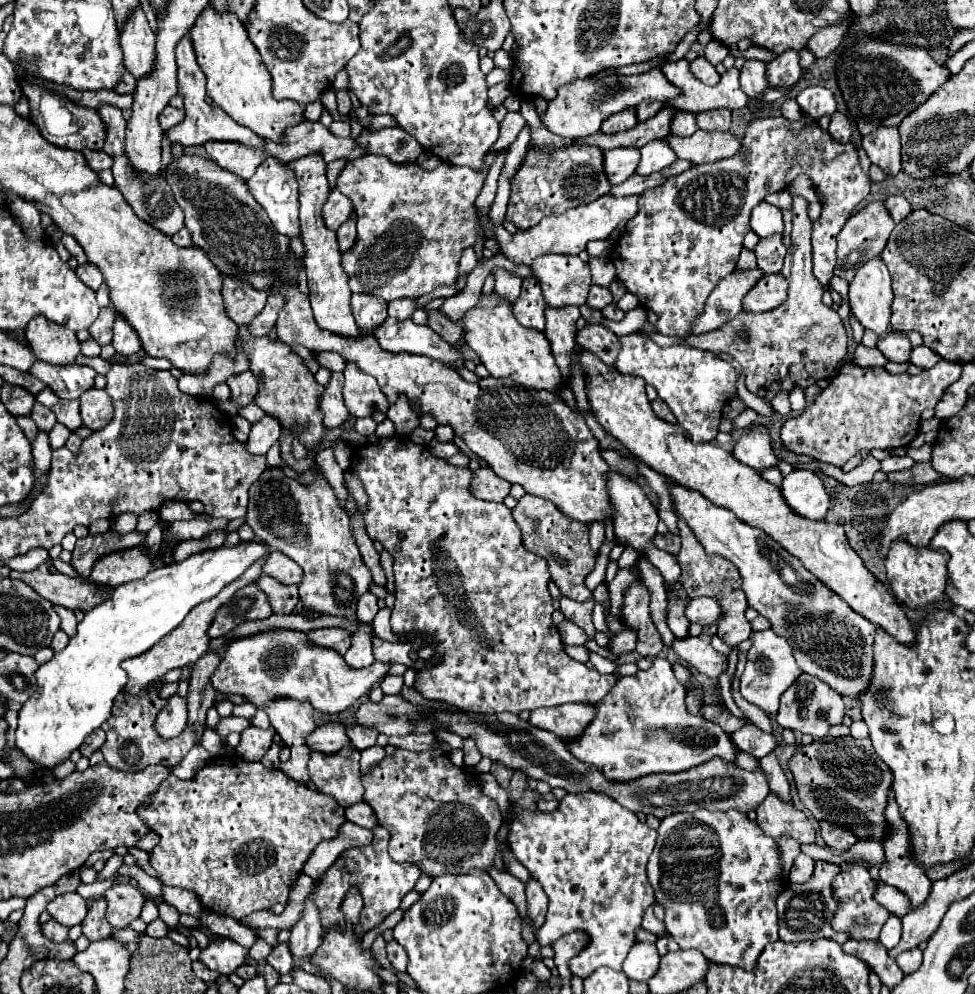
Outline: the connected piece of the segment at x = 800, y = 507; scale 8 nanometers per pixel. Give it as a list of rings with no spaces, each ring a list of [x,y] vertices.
[[[798,469],[786,475],[780,485],[780,491],[790,509],[806,519],[820,521],[830,507],[830,497],[820,477],[808,469]]]

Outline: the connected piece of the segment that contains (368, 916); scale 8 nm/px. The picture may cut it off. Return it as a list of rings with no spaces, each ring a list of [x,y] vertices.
[[[377,825],[372,831],[372,843],[365,847],[354,847],[354,849],[344,851],[336,859],[336,863],[318,879],[314,893],[310,895],[310,899],[314,901],[314,905],[318,909],[324,931],[330,931],[330,929],[342,931],[344,929],[344,915],[340,911],[340,905],[342,905],[348,889],[358,887],[358,891],[364,899],[364,907],[360,911],[360,919],[358,919],[358,925],[354,927],[354,933],[358,937],[364,937],[370,929],[380,925],[392,911],[396,911],[400,907],[402,897],[416,885],[416,879],[422,875],[418,865],[396,863],[390,859],[390,855],[388,855],[390,833],[384,827]]]

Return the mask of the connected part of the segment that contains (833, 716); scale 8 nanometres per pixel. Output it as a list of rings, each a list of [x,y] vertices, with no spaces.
[[[802,673],[802,677],[794,685],[790,685],[790,689],[786,689],[786,693],[782,695],[776,721],[784,729],[792,729],[792,731],[798,731],[798,733],[808,733],[814,739],[822,739],[822,737],[828,735],[828,729],[832,725],[842,723],[842,717],[844,717],[842,695],[836,693],[834,689],[830,689],[820,679],[816,679],[808,673]]]

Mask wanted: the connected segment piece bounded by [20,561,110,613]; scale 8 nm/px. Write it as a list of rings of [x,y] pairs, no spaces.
[[[50,561],[42,563],[38,569],[22,573],[20,577],[26,585],[30,585],[38,595],[52,601],[54,605],[62,605],[66,609],[80,609],[88,613],[94,605],[100,605],[110,597],[110,589],[100,589],[96,583],[88,583],[76,577],[62,575],[54,569]]]

